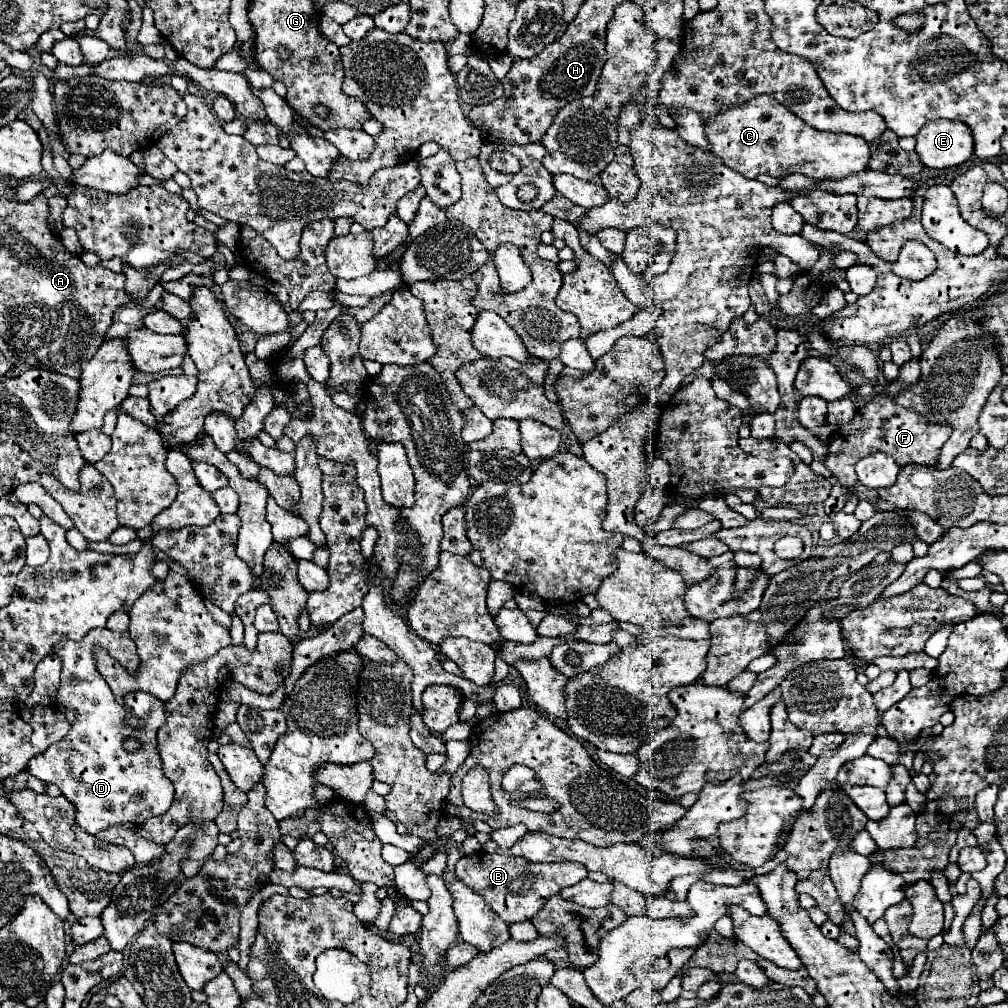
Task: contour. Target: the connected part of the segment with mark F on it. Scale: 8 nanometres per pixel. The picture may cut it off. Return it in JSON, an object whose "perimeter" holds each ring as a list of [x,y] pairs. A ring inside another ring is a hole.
{"perimeter":[[[884,392],[874,394],[870,398],[870,402],[852,418],[852,422],[848,422],[846,426],[840,426],[832,434],[832,442],[828,444],[830,452],[828,452],[826,460],[824,460],[824,464],[840,480],[840,484],[850,490],[850,498],[848,498],[848,504],[844,506],[844,512],[848,512],[848,514],[854,512],[854,508],[858,504],[858,498],[852,492],[852,488],[856,484],[854,466],[856,466],[856,462],[860,458],[870,456],[874,452],[886,452],[900,466],[906,466],[906,464],[934,466],[934,462],[938,462],[938,454],[940,454],[944,442],[950,438],[950,434],[952,434],[950,424],[928,422],[918,412],[906,410],[904,406],[894,404],[890,398],[884,396]],[[868,412],[870,412],[870,420],[868,420]]]}

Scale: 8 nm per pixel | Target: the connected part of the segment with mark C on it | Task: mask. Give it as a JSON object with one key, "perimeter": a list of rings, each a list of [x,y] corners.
{"perimeter":[[[764,94],[742,106],[722,106],[722,114],[714,118],[714,122],[704,122],[704,126],[712,152],[720,156],[726,166],[746,178],[756,178],[760,174],[770,174],[776,178],[804,174],[816,180],[840,180],[848,174],[866,170],[870,160],[866,140],[852,134],[830,134],[806,126],[794,112]]]}

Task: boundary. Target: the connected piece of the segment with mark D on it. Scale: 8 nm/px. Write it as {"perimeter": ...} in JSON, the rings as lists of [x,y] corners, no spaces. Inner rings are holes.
{"perimeter":[[[94,628],[80,642],[58,642],[54,646],[54,652],[62,658],[62,682],[58,688],[55,707],[66,710],[70,732],[66,734],[66,738],[46,750],[46,782],[56,784],[62,796],[72,802],[72,806],[76,808],[76,824],[82,826],[82,830],[86,830],[88,834],[98,834],[100,830],[116,822],[142,824],[152,816],[164,814],[174,798],[174,786],[162,772],[162,762],[156,748],[156,734],[166,720],[164,702],[140,690],[126,694],[124,704],[130,706],[146,726],[142,730],[124,726],[124,704],[116,702],[110,686],[100,676],[100,672],[90,670],[90,648],[96,644],[108,648],[112,658],[128,668],[130,674],[134,674],[140,666],[136,644],[132,642],[128,632]],[[126,738],[136,738],[140,742],[140,750],[128,752],[122,746]]]}

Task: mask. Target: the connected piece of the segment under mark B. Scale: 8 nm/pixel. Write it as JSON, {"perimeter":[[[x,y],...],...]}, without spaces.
{"perimeter":[[[478,850],[470,856],[462,856],[456,862],[456,876],[464,880],[470,888],[484,896],[488,906],[508,924],[530,920],[544,902],[558,894],[562,888],[574,886],[576,882],[588,876],[586,866],[578,862],[560,862],[560,864],[532,864],[526,858],[488,854]]]}

